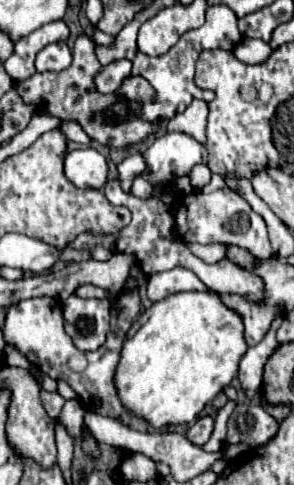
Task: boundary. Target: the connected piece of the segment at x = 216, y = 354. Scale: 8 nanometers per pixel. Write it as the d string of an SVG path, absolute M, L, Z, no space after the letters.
M178 292L154 302L130 328L122 358L116 368L116 388L122 404L148 420L154 428L170 424L188 424L196 420L202 408L214 400L238 374L238 360L246 354L244 322L238 312L228 308L216 292Z

